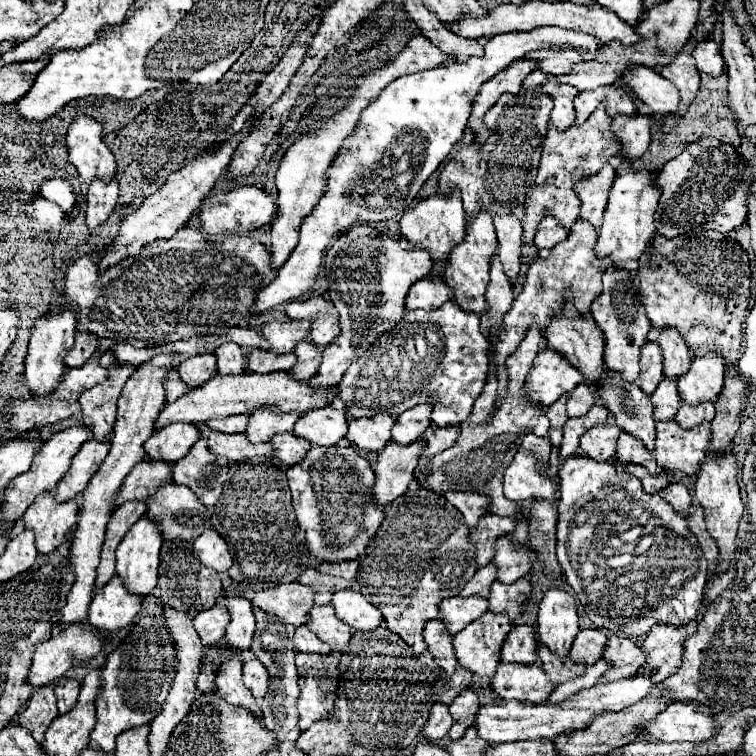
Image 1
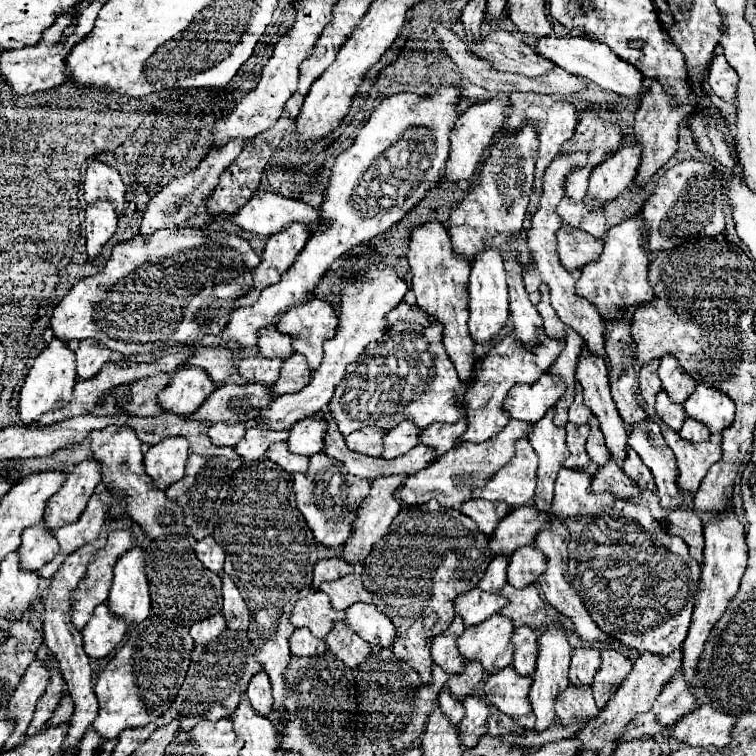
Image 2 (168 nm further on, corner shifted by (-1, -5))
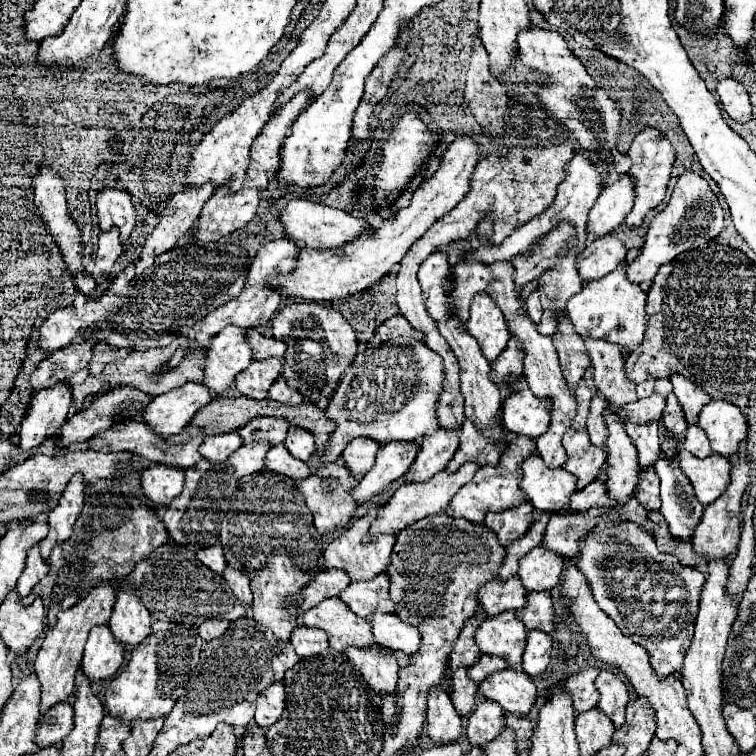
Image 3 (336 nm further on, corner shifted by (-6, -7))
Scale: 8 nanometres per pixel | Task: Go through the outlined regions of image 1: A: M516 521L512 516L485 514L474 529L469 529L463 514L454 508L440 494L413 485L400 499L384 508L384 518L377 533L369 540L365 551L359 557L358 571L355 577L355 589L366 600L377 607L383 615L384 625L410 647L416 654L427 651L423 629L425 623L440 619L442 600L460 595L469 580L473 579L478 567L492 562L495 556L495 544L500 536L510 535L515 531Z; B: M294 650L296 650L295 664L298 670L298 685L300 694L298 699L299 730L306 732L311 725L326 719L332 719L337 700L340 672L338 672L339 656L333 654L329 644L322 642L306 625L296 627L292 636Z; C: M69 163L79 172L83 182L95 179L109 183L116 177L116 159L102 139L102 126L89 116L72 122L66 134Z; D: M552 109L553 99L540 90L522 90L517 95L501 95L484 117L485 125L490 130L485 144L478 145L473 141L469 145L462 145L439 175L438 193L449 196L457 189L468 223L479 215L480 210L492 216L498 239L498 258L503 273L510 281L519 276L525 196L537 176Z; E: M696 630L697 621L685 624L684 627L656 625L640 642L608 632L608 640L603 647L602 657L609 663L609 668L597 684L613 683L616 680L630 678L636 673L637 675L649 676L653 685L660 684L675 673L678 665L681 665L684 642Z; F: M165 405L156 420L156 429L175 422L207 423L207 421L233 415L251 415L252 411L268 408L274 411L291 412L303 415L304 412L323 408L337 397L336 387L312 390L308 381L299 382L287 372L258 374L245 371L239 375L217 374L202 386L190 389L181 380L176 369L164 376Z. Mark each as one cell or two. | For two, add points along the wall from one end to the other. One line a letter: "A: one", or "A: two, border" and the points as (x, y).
A: two, border (470, 529), (469, 536), (475, 545), (475, 561), (478, 566)
B: two, border (296, 653), (314, 653), (332, 653)
C: one
D: one
E: two, border (639, 642), (639, 647), (645, 653), (646, 659), (637, 672)
F: two, border (190, 391), (183, 393), (174, 401), (165, 403)

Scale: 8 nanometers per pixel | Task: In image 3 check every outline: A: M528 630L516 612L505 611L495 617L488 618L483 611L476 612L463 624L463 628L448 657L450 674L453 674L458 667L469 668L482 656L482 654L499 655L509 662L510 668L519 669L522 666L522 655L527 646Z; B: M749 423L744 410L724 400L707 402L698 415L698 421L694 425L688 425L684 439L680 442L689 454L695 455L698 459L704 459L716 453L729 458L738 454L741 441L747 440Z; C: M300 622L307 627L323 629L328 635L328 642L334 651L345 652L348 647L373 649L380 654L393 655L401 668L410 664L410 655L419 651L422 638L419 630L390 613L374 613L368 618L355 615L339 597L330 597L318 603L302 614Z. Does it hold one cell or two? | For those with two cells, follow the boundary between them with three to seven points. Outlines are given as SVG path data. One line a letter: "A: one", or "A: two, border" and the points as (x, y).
A: two, border (488, 618), (478, 627), (473, 637), (481, 654)
B: two, border (695, 424), (706, 435), (713, 452)
C: two, border (368, 618), (371, 634), (379, 644), (396, 651), (401, 651), (409, 656)

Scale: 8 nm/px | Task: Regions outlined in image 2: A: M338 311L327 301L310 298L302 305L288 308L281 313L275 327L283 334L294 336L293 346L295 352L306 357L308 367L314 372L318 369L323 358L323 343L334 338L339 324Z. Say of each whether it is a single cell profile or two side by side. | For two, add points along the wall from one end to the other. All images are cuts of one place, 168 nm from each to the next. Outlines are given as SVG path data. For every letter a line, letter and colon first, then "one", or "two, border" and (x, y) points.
A: one

